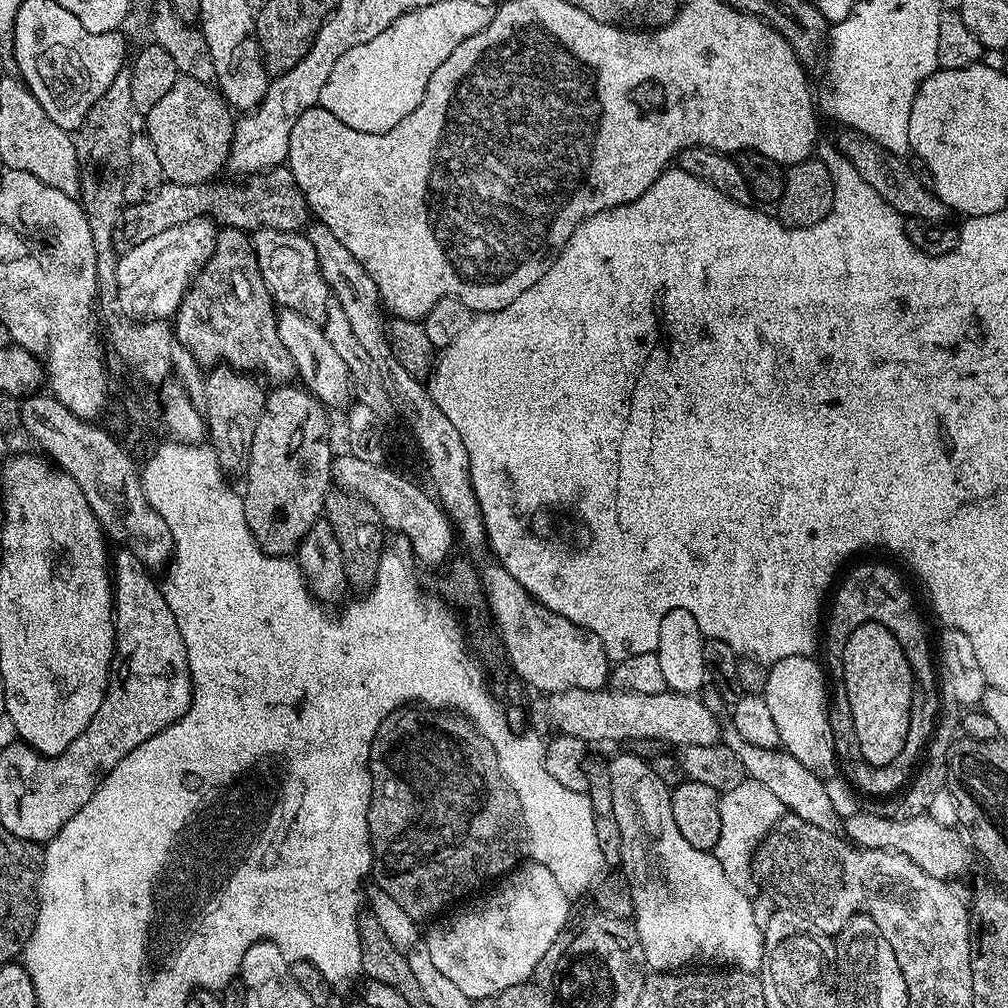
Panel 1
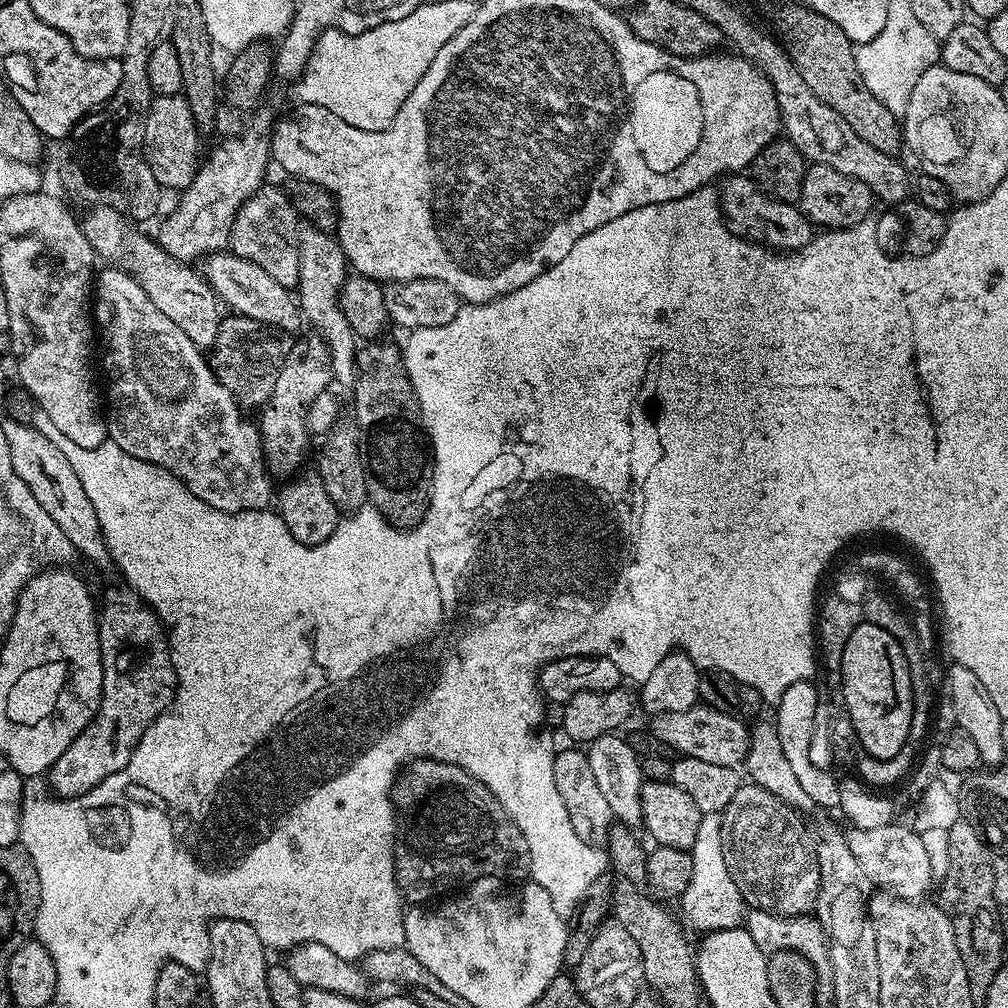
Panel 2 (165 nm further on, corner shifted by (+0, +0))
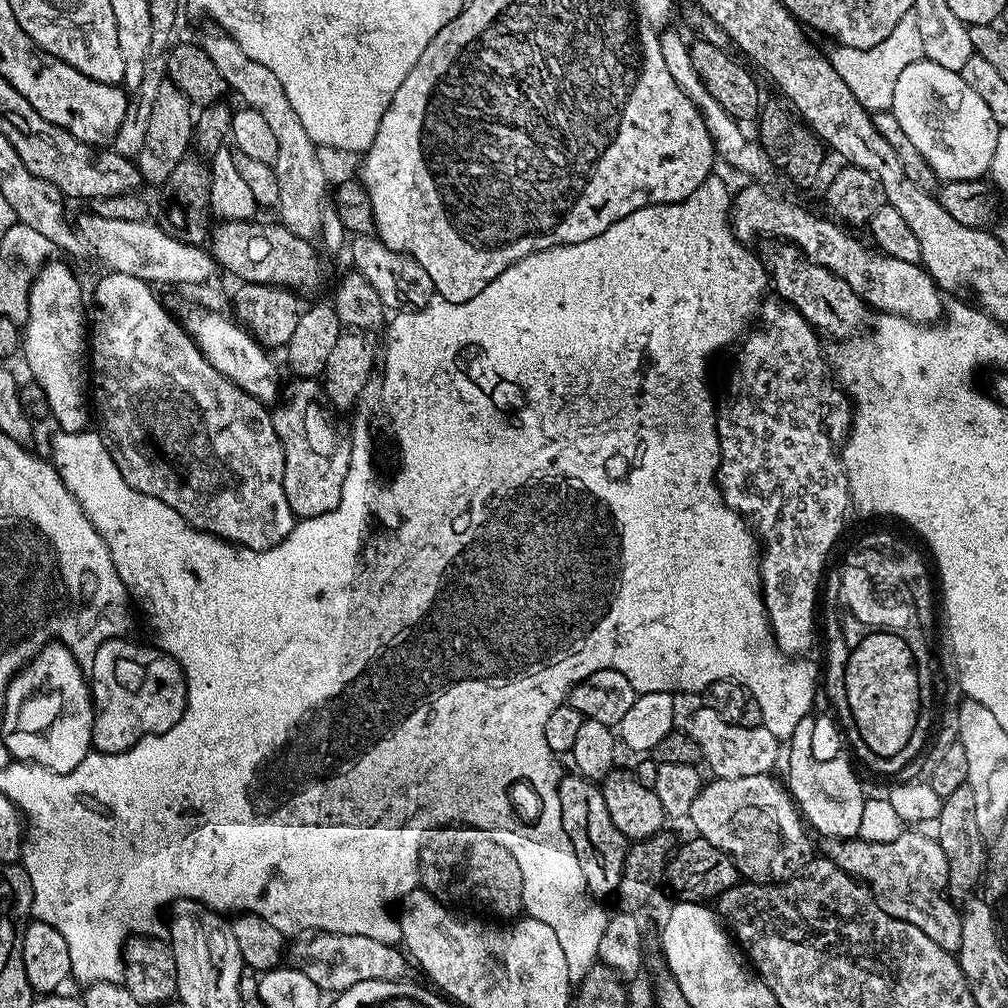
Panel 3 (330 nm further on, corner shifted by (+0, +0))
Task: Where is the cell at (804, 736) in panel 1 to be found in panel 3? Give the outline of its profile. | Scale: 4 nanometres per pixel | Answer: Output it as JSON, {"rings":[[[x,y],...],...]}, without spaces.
{"rings":[[[811,715],[802,718],[794,729],[794,734],[786,740],[786,760],[788,756],[788,795],[800,809],[801,817],[813,833],[821,832],[821,837],[841,842],[859,837],[858,826],[862,823],[862,806],[866,799],[864,788],[852,769],[852,764],[842,757],[833,760],[819,760],[812,747],[816,744],[818,729]]]}

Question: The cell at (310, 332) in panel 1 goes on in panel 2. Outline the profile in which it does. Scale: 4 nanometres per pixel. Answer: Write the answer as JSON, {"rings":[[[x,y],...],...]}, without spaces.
{"rings":[[[228,250],[213,252],[207,257],[205,264],[208,265],[202,268],[203,278],[213,289],[221,305],[229,304],[233,313],[254,318],[281,333],[301,331],[299,328],[302,325],[302,313],[299,303],[294,299],[293,293],[278,286],[278,282],[274,282],[274,278],[270,278],[270,274],[262,270],[262,266],[246,258],[238,258]]]}

